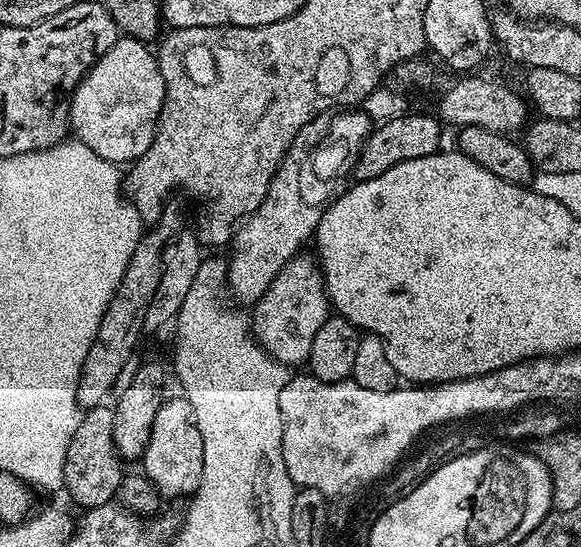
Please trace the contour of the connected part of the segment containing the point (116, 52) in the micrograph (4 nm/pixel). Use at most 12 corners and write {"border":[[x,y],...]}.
{"border":[[120,37],[70,96],[70,131],[104,161],[152,145],[166,90]]}

